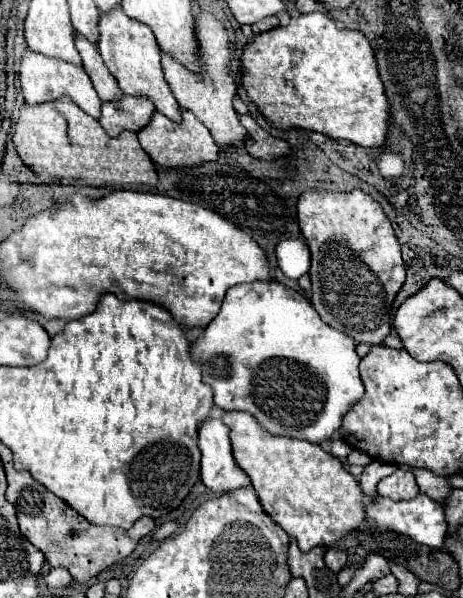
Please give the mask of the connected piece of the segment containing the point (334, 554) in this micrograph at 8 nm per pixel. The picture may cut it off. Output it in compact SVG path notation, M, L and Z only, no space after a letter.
M327 549L325 563L333 573L339 573L347 565L347 553L341 549Z

